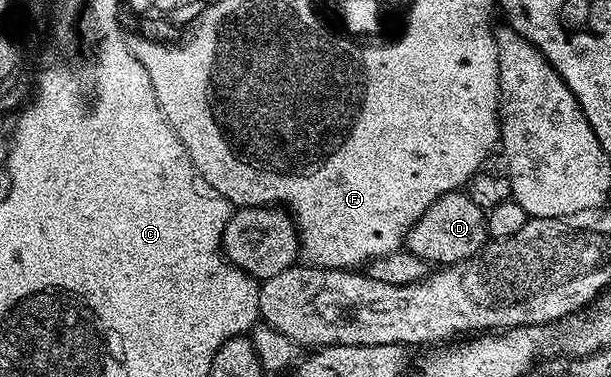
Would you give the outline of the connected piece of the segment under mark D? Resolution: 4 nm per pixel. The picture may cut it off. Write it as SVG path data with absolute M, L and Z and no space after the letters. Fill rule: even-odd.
M469 192L445 193L432 207L416 219L416 223L406 232L405 248L412 255L424 259L431 266L445 267L455 265L475 255L482 249L488 240L486 232L487 210L476 207L472 203Z

